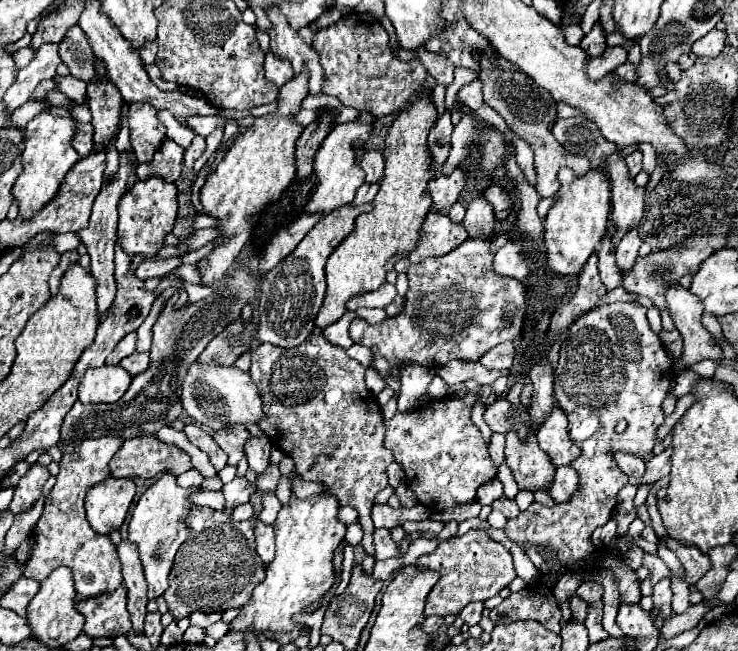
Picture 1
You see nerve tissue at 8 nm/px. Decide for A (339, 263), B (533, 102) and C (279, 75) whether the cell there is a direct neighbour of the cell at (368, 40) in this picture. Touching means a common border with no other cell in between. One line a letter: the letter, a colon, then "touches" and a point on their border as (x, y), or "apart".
A: touches (411, 103)
B: apart
C: apart

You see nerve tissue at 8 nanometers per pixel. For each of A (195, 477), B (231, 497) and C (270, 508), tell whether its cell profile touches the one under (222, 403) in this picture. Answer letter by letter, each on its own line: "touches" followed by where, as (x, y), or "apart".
A: apart
B: apart
C: apart

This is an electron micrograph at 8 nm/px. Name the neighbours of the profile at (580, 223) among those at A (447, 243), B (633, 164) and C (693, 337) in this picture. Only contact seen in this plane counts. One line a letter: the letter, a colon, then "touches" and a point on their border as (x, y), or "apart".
A: apart
B: apart
C: apart

